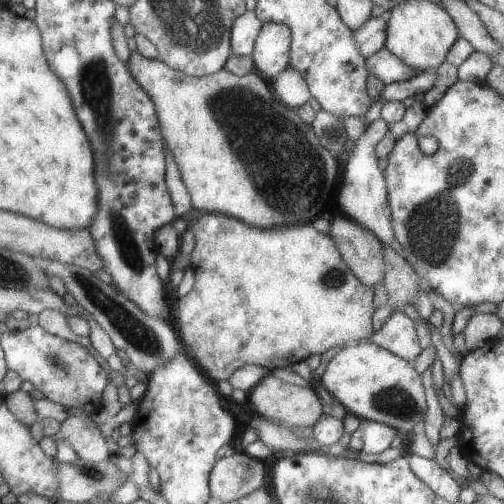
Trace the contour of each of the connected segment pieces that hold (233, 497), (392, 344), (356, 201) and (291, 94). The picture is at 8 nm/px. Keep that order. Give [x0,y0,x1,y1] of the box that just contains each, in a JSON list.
[[209,452,266,503],[369,306,423,363],[338,118,396,246],[270,68,312,109]]

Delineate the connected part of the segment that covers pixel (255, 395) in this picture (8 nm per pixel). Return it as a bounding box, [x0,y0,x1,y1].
[247,374,324,428]

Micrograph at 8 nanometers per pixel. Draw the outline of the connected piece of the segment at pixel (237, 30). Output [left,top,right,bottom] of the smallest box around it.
[231,10,262,57]

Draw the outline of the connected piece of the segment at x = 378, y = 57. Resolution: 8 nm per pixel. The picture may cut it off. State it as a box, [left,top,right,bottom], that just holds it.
[365,46,417,85]

